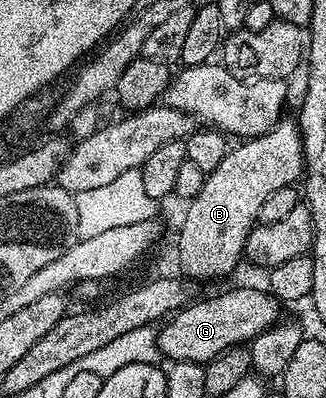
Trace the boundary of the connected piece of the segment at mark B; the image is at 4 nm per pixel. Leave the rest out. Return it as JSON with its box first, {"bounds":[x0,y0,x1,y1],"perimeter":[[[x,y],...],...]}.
{"bounds":[176,117,304,281],"perimeter":[[[289,117],[281,118],[279,123],[274,125],[274,129],[270,129],[266,133],[262,133],[253,139],[245,139],[237,142],[227,153],[226,158],[223,159],[218,165],[218,169],[207,172],[204,176],[204,184],[202,189],[198,192],[198,197],[194,197],[187,204],[188,207],[184,211],[184,220],[180,223],[180,236],[176,239],[176,255],[180,258],[180,267],[185,271],[183,274],[189,280],[197,281],[196,279],[220,279],[223,275],[228,275],[235,269],[239,263],[244,259],[244,246],[246,245],[246,237],[250,237],[252,228],[256,226],[258,217],[258,209],[262,209],[262,201],[270,198],[276,190],[283,187],[291,187],[303,176],[304,173],[304,150],[302,149],[302,141],[300,140],[300,125],[295,118],[288,119]]]}

